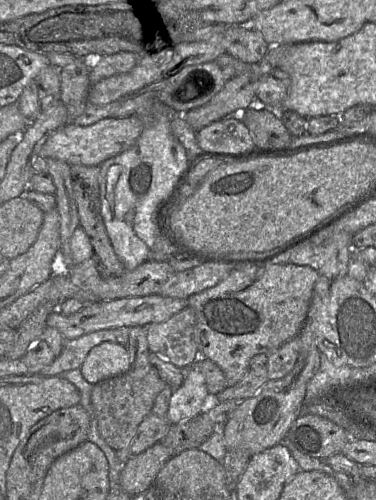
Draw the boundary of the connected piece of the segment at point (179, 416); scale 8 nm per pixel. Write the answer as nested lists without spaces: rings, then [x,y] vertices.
[[[195,367],[184,368],[182,384],[172,392],[167,419],[176,424],[203,412],[210,402],[210,393],[202,372]]]

